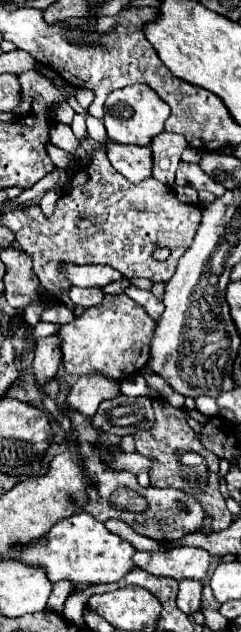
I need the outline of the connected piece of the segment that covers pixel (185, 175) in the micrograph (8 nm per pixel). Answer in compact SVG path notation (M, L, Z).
M181 162L179 164L177 184L179 186L191 186L195 190L209 190L215 196L225 194L223 186L219 186L217 182L213 182L211 178L207 178L207 174L203 174L203 170L197 164L189 164L189 162Z

